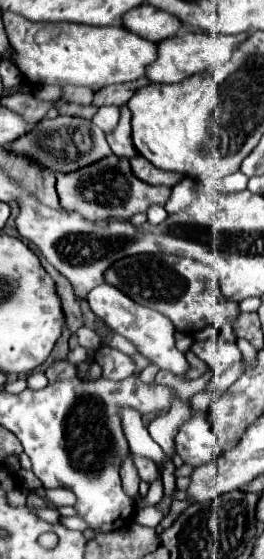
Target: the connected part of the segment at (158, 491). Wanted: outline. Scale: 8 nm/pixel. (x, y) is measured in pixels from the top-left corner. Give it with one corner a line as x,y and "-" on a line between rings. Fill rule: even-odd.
157,464
157,468
159,468
159,478
155,480
155,482
151,482
149,484
149,492
147,492
147,504
139,504
137,502
137,506
139,508
145,508
145,506
153,506
153,504
157,504
161,498
163,498
163,482
161,482
161,466

